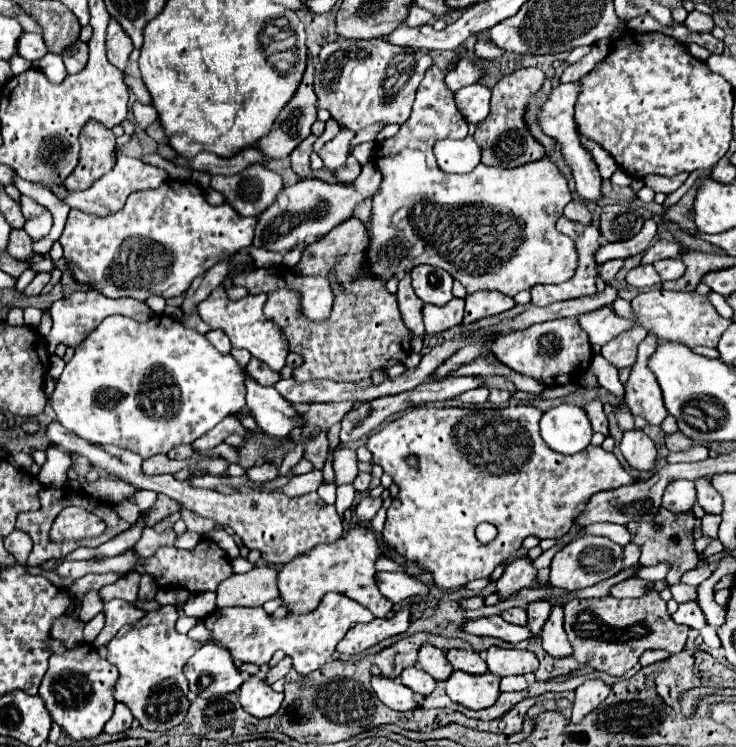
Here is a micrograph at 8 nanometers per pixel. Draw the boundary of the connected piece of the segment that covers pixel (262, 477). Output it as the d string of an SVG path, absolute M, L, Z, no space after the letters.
M264 462L264 464L252 466L252 468L248 470L248 476L250 476L250 480L254 480L254 482L268 482L268 480L274 480L274 478L278 476L278 470L276 470L274 464Z

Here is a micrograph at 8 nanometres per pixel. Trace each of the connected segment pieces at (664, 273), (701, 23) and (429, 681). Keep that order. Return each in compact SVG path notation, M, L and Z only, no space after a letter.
M680 258L658 260L658 262L654 262L654 268L656 268L656 272L660 274L662 280L676 280L676 278L680 278L680 276L684 274L684 270L686 270L686 266L682 264Z
M698 10L690 12L684 24L686 24L686 28L688 28L690 32L712 32L712 28L714 28L712 16L706 16L706 14L698 12Z
M416 666L404 668L402 674L400 674L400 682L404 686L408 686L412 692L420 694L420 696L428 696L436 686L434 678L430 674L426 674L426 672L422 672L422 668L416 668Z

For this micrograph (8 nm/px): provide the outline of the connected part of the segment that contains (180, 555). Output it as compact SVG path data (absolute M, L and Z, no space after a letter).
M202 540L194 550L180 550L180 548L160 548L152 558L140 558L136 570L142 574L144 570L154 576L160 588L186 588L190 592L206 592L216 590L222 580L232 576L232 564L222 548L212 540Z

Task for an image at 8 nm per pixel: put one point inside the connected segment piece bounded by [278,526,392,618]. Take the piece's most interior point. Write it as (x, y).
(348, 567)

